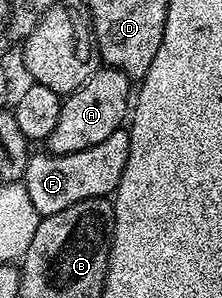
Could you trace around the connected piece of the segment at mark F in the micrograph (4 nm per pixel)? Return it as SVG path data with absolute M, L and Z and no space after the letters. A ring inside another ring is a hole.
M121 130L98 142L98 146L90 146L74 154L56 156L50 151L41 150L37 156L36 153L29 155L22 183L30 194L30 202L34 202L34 210L38 210L41 216L58 214L58 210L66 210L66 206L74 206L74 202L99 196L111 197L129 158L130 138L127 131Z

